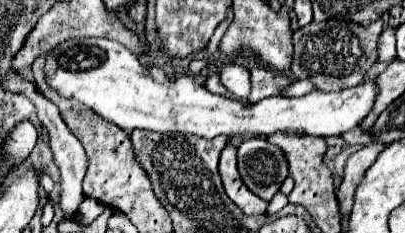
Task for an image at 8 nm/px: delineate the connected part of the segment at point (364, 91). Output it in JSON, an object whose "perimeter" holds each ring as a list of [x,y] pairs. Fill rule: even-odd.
{"perimeter":[[[81,38],[61,42],[47,54],[45,82],[63,98],[73,98],[115,126],[153,132],[181,132],[203,138],[223,136],[269,136],[275,130],[309,136],[341,136],[355,128],[375,102],[375,80],[339,92],[315,90],[301,98],[265,98],[259,104],[229,100],[211,94],[189,76],[167,78],[161,68],[143,68],[137,56],[123,44],[107,38]]]}

